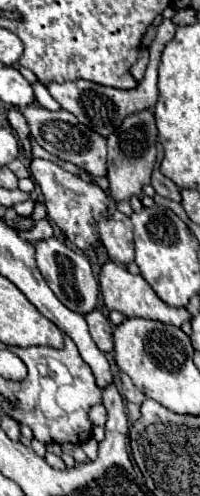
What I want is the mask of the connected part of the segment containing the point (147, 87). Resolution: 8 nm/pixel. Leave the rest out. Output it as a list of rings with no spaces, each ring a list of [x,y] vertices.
[[[164,19],[160,25],[158,25],[158,33],[156,33],[156,39],[152,41],[150,45],[150,63],[148,63],[148,69],[146,69],[146,75],[144,79],[134,87],[134,89],[114,89],[114,87],[106,87],[106,85],[98,85],[98,83],[92,83],[92,81],[84,81],[84,79],[78,79],[78,81],[68,81],[68,83],[50,83],[48,85],[48,91],[50,95],[62,105],[62,109],[70,111],[72,115],[78,117],[80,123],[84,123],[86,127],[90,127],[92,131],[98,131],[100,135],[108,137],[110,133],[114,133],[122,119],[134,111],[142,111],[142,109],[152,109],[158,101],[158,87],[156,87],[156,81],[158,81],[158,65],[160,65],[160,55],[166,47],[166,43],[170,43],[174,39],[174,23],[170,19]]]

